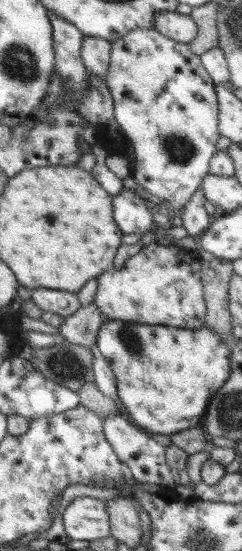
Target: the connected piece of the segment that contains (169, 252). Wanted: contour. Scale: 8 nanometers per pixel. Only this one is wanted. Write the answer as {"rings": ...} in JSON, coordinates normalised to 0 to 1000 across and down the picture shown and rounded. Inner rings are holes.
{"rings":[[[624,441],[533,466],[496,490],[450,485],[401,501],[409,515],[384,552],[434,581],[764,597],[831,595],[847,592],[851,552],[826,486],[826,463],[814,456],[773,456],[740,445]]]}

